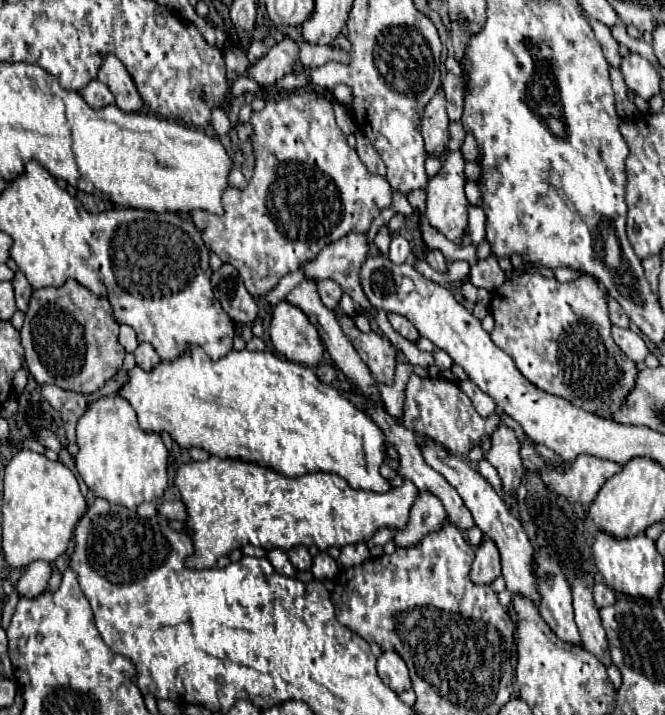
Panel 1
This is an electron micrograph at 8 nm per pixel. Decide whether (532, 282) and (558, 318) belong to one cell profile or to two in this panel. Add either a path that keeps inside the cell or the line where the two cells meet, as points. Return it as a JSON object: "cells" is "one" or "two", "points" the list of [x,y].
{"cells":"one","points":[[546,297]]}

